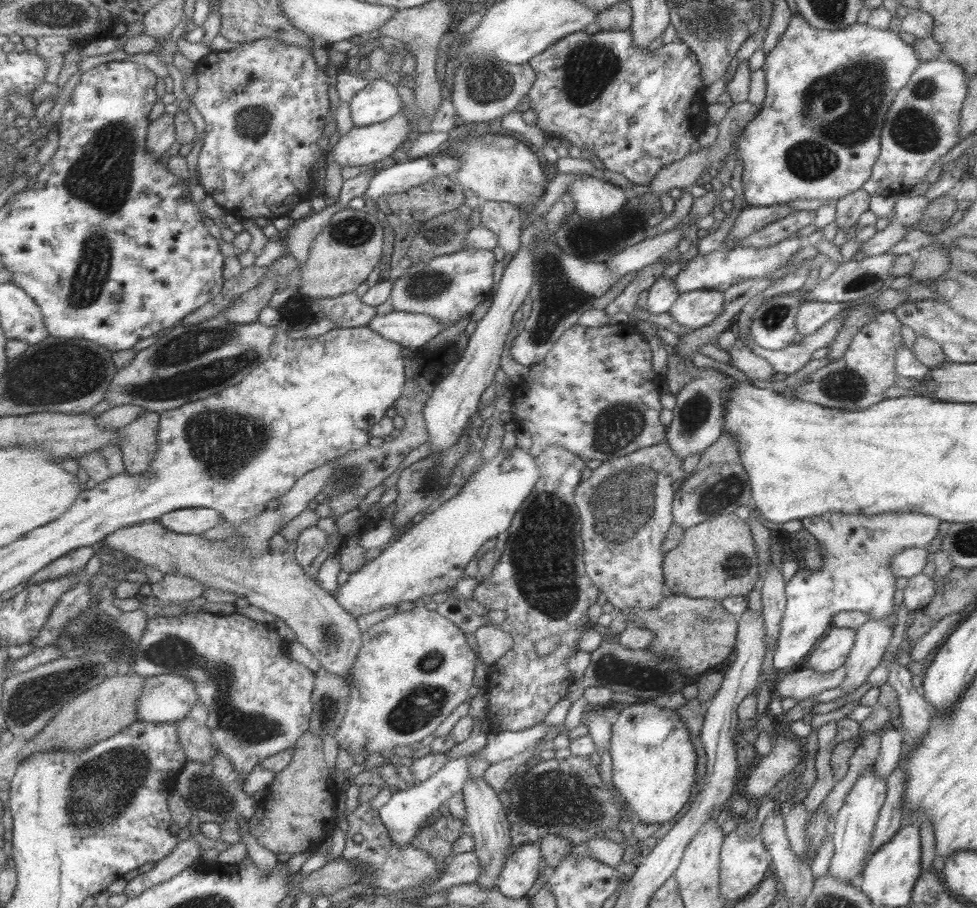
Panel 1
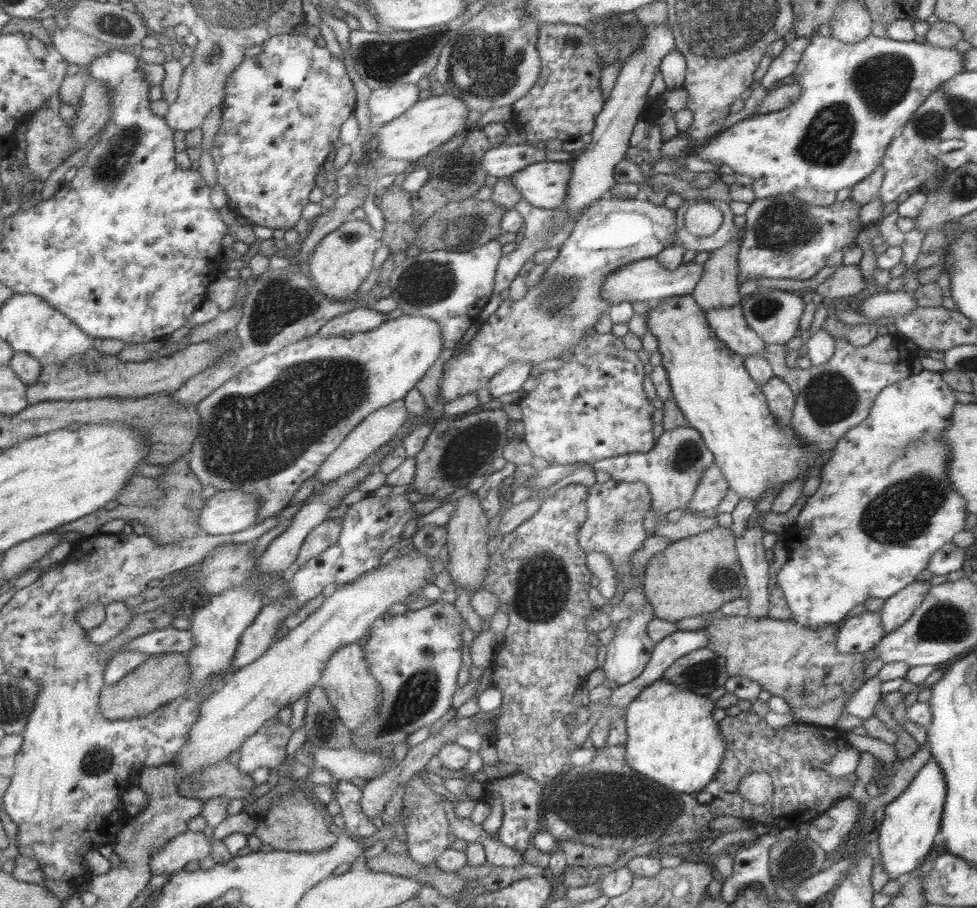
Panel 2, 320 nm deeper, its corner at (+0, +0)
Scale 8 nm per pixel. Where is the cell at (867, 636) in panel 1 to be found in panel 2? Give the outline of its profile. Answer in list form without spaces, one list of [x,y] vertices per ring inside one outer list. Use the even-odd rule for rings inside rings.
[[[915,580],[884,600],[883,607],[879,611],[883,634],[891,634],[913,615],[927,595],[929,587],[929,581]]]

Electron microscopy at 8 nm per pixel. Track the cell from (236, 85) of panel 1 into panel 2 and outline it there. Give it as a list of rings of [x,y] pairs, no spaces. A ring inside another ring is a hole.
[[[281,34],[262,45],[263,51],[247,57],[230,76],[228,96],[222,106],[221,124],[213,140],[211,155],[217,171],[217,184],[229,196],[229,209],[247,217],[254,224],[293,228],[303,208],[311,203],[309,196],[318,186],[317,176],[323,164],[331,159],[340,141],[342,127],[352,118],[358,105],[358,92],[344,60],[328,46],[319,46],[303,34]]]

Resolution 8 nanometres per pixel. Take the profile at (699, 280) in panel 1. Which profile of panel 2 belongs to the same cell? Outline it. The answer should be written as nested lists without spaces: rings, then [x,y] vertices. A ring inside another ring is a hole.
[[[777,194],[767,198],[757,198],[749,204],[745,211],[744,231],[740,236],[737,258],[738,286],[743,280],[755,278],[791,278],[797,280],[809,279],[825,267],[825,259],[831,252],[841,251],[843,246],[855,244],[855,237],[860,231],[860,206],[853,200],[839,202],[836,200],[830,206],[811,206],[805,204],[792,194]]]

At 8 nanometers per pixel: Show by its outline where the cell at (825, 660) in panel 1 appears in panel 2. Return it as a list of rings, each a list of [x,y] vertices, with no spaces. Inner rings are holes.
[[[864,611],[837,626],[835,648],[840,653],[867,653],[883,638],[879,612]]]

